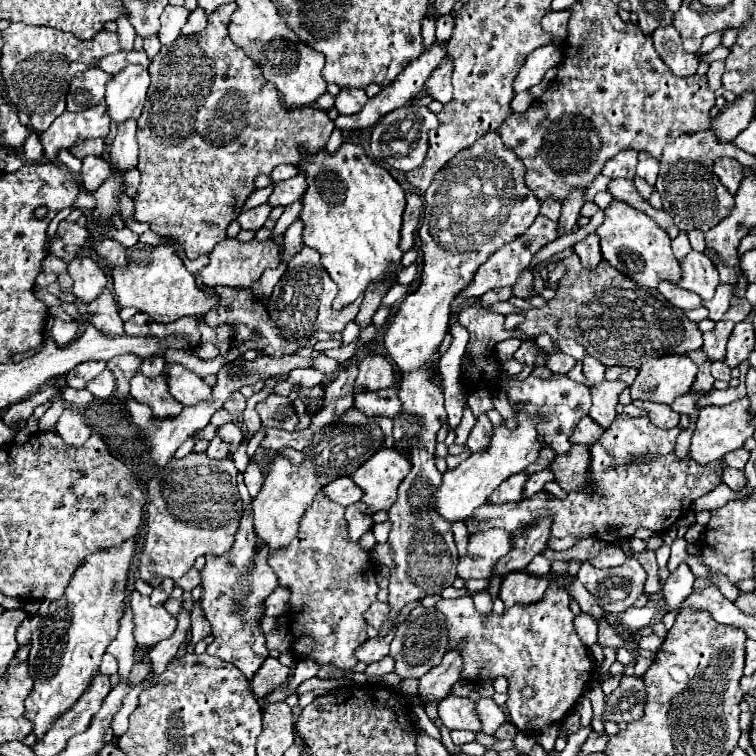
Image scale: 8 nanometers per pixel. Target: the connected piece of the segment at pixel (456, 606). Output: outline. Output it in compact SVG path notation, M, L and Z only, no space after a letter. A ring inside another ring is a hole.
M551 582L539 602L527 606L513 604L503 614L477 612L471 596L439 600L435 610L445 616L447 650L459 648L461 652L463 680L473 682L495 680L497 676L507 678L507 710L511 722L521 731L536 732L551 722L561 722L591 678L593 662L585 644L573 630L575 614L569 610L569 594L563 586ZM525 686L535 688L535 696L529 700L521 696L521 688Z

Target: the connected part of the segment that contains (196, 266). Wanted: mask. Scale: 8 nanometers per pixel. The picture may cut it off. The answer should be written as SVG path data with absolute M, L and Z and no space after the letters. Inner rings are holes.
M165 236L164 240L170 242L171 245L175 247L175 249L178 251L178 255L179 255L180 259L182 260L182 262L184 263L185 267L192 274L199 273L203 269L203 267L209 263L209 254L204 254L204 255L202 255L202 257L198 257L197 259L192 260L192 261L189 260L184 255L184 250L180 246L180 244L178 244L178 242L176 240L170 239L170 238L171 237L169 237L169 236Z

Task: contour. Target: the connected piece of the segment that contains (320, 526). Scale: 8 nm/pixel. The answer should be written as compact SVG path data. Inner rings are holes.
M323 490L313 500L309 512L305 512L299 534L277 552L269 554L269 566L279 578L279 586L287 586L291 590L291 612L289 612L289 630L293 634L291 652L303 660L315 660L319 664L333 664L341 670L349 670L357 664L353 656L355 648L367 640L367 624L363 620L363 612L377 600L377 582L375 582L375 564L371 562L369 552L359 548L359 542L351 542L347 536L345 508L333 504Z

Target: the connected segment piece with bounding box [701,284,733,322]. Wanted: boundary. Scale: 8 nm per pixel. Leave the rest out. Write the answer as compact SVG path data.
M719 284L715 296L713 296L711 300L703 300L701 306L705 306L705 308L709 310L709 316L707 316L709 320L717 322L717 320L723 316L723 312L729 308L731 290L733 290L733 286L723 286L723 284Z

